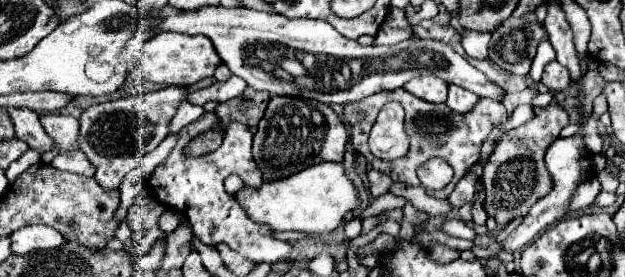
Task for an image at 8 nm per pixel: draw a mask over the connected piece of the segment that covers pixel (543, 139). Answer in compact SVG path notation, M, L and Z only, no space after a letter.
M551 101L547 107L537 107L535 117L527 125L505 133L495 143L495 149L487 165L483 167L481 183L487 193L485 209L497 221L499 227L505 227L519 215L525 217L529 209L553 189L553 179L545 167L543 157L551 141L557 139L561 129L567 125L569 125L567 111L557 101Z

